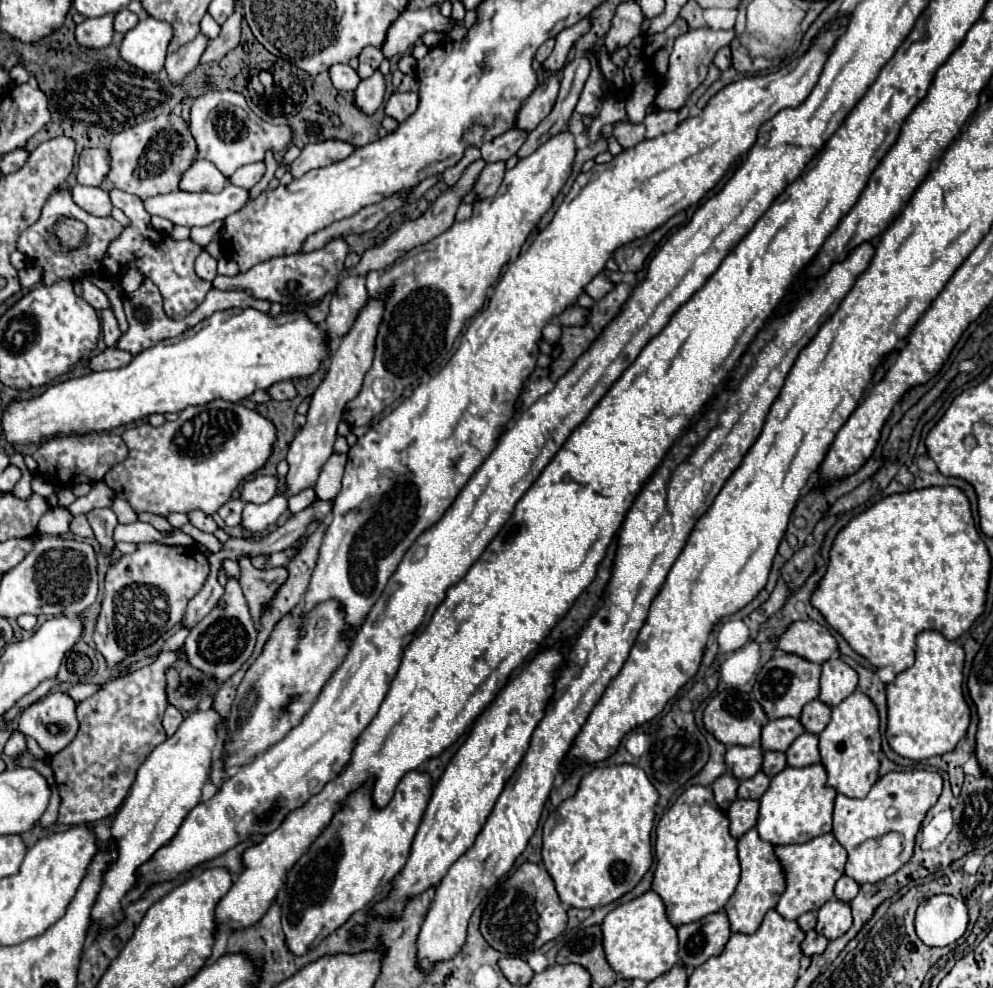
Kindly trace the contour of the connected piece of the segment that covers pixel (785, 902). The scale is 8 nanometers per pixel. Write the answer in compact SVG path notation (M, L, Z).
M822 834L804 844L776 846L776 854L786 868L786 892L780 896L776 912L786 920L796 920L800 914L824 906L832 898L832 888L844 874L844 864L848 860L848 852L844 852L844 848L836 844L836 838L832 834Z

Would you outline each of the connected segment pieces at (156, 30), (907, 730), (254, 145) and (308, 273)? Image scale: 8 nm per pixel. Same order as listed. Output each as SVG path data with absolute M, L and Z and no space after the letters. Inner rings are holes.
M156 18L140 20L136 28L126 32L120 54L128 64L144 72L160 72L166 64L168 44L172 42L172 24Z
M936 630L916 638L916 664L886 686L888 696L888 742L894 752L912 760L946 754L966 736L972 710L964 700L964 648Z
M206 92L204 96L194 100L190 108L190 130L198 142L198 158L216 164L216 168L226 178L230 178L238 168L246 164L262 162L268 150L284 152L292 144L292 128L288 128L286 124L274 126L262 122L248 108L224 102L222 92Z
M342 238L328 242L324 248L314 250L310 254L292 254L282 258L272 258L268 262L256 264L246 274L238 274L234 278L216 276L214 288L218 290L244 290L254 298L294 304L294 302L314 302L320 300L326 292L336 288L338 278L344 270L344 258L348 254L348 244Z

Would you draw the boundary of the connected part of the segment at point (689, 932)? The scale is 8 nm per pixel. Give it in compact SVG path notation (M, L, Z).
M724 910L708 914L696 922L678 926L680 962L688 970L698 968L708 958L724 952L724 944L728 944L730 936L732 936L732 930Z

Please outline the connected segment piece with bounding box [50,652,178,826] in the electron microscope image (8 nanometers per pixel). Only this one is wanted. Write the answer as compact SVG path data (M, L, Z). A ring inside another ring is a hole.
M164 652L158 656L158 660L154 664L144 666L126 678L118 678L114 682L100 686L100 690L94 696L90 696L78 704L76 716L80 722L80 730L78 730L76 738L62 752L58 752L56 756L50 758L50 766L54 770L54 778L58 784L60 798L62 798L60 816L58 816L56 824L74 826L74 824L84 824L84 822L96 822L96 820L112 816L118 810L118 806L124 802L140 764L146 760L146 756L158 744L162 744L166 740L164 726L160 724L160 720L164 716L164 708L168 706L164 670L170 664L174 664L176 660L178 660L176 652Z

